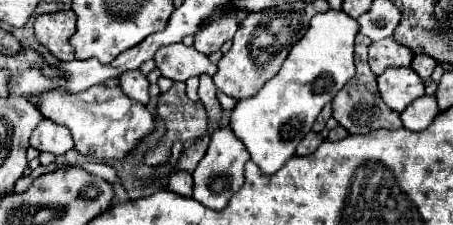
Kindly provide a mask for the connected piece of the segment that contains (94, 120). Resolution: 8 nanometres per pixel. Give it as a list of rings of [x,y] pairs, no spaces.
[[[93,85],[79,93],[69,93],[67,89],[49,89],[37,97],[29,97],[41,115],[57,125],[65,125],[75,141],[75,149],[81,155],[95,159],[125,159],[143,137],[155,131],[155,117],[149,109],[133,101],[123,93],[121,87]]]

